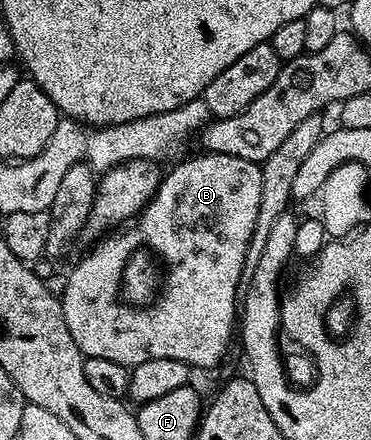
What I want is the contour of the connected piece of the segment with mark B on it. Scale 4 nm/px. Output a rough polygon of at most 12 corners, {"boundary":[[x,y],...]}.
{"boundary":[[177,162],[68,275],[85,357],[216,367],[261,164]]}

